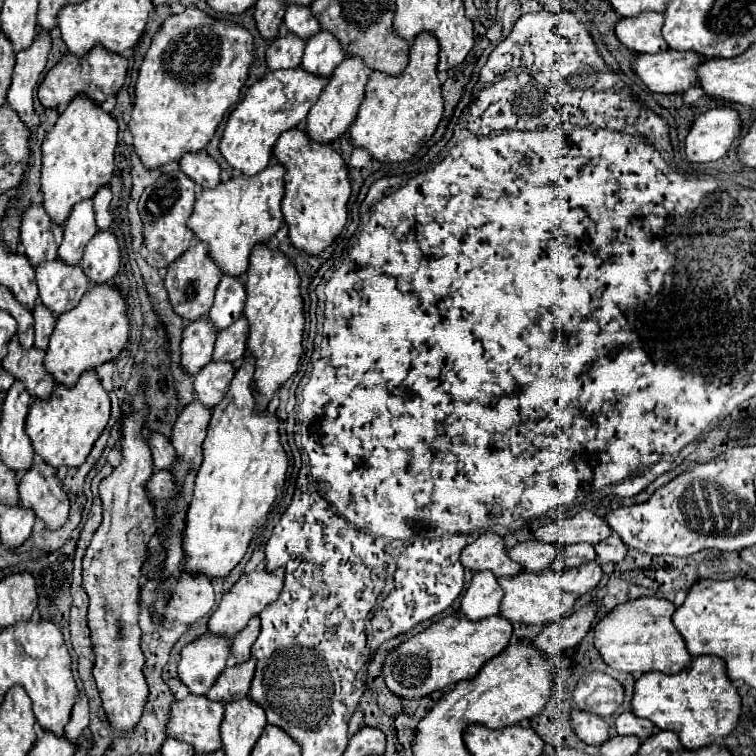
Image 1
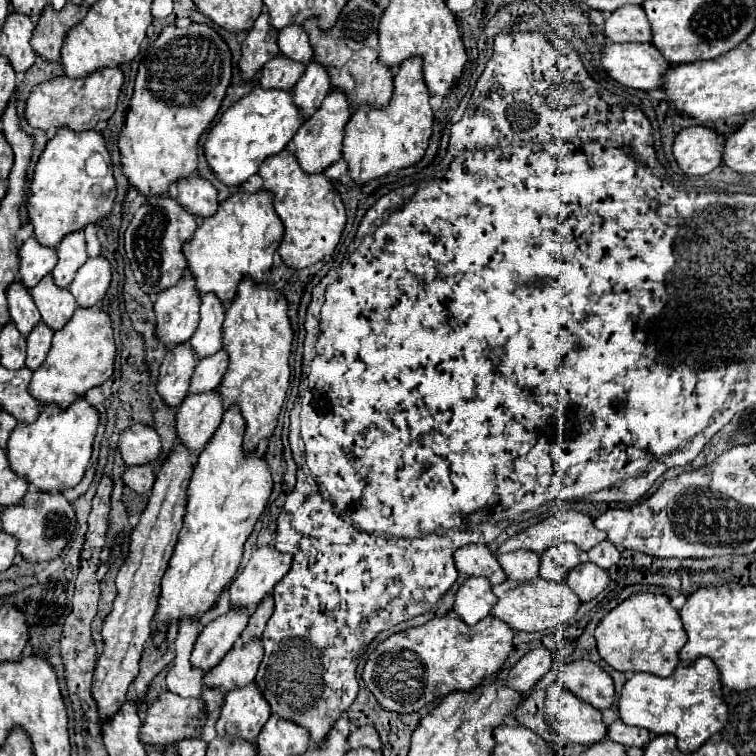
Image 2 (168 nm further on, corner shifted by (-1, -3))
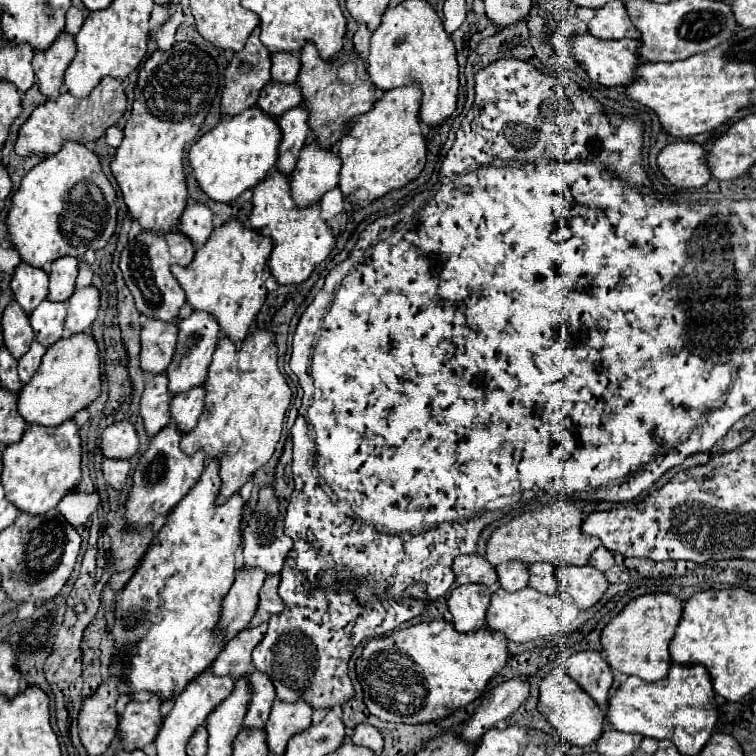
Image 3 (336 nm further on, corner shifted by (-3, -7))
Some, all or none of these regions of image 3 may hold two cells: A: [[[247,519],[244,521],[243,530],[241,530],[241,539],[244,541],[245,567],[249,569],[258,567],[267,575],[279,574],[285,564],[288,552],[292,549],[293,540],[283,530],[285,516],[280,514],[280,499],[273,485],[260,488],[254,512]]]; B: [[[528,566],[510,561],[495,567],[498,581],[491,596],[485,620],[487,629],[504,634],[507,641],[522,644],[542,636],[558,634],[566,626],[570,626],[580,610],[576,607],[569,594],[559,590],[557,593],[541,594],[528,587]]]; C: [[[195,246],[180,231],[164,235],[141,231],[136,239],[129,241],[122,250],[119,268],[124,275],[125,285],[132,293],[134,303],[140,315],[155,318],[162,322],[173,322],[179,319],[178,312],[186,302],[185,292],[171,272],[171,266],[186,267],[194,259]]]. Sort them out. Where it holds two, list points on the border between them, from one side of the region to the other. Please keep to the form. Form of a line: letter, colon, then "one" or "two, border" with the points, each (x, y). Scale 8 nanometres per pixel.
A: one
B: two, border (527, 587), (518, 591), (496, 588)
C: one

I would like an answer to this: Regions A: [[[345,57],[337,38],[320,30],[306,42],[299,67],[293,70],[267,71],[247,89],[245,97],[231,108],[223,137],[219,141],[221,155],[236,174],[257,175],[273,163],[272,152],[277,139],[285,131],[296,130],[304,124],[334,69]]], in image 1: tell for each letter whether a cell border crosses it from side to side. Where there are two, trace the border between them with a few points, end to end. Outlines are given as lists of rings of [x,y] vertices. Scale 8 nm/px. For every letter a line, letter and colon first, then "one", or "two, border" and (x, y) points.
A: two, border (300, 65), (312, 75), (324, 77), (327, 80)

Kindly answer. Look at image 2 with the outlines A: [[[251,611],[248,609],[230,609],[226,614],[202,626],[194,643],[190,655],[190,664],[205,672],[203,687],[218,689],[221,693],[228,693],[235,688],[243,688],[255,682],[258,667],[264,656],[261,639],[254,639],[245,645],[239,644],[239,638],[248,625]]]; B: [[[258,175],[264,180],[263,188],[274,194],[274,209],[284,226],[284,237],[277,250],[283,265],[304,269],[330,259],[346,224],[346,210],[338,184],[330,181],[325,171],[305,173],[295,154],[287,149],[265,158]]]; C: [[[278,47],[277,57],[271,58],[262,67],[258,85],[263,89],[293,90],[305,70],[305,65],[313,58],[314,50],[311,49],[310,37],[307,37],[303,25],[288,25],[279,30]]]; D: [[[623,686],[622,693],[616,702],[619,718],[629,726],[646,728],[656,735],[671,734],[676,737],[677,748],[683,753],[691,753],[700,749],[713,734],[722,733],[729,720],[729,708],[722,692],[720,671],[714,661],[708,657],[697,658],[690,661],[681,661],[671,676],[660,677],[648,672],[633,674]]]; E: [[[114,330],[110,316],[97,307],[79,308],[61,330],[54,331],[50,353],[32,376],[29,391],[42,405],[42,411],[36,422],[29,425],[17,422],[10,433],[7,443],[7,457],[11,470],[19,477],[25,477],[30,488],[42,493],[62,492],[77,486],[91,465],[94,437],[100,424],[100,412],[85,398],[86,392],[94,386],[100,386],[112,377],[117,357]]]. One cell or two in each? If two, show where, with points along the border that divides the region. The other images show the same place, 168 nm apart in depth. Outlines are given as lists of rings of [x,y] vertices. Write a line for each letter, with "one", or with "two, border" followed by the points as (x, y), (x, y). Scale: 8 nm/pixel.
A: two, border (238, 644), (221, 659), (205, 673)
B: one
C: two, border (279, 53), (281, 52), (292, 60), (301, 61), (305, 64)
D: one
E: two, border (84, 397), (79, 396), (66, 408), (61, 408), (54, 403), (43, 405)

